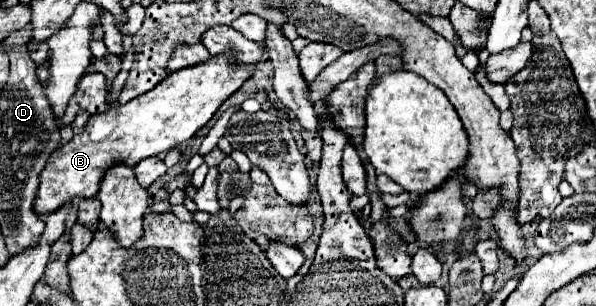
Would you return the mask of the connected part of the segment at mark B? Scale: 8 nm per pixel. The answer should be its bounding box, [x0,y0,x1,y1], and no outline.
[33,52,255,216]

